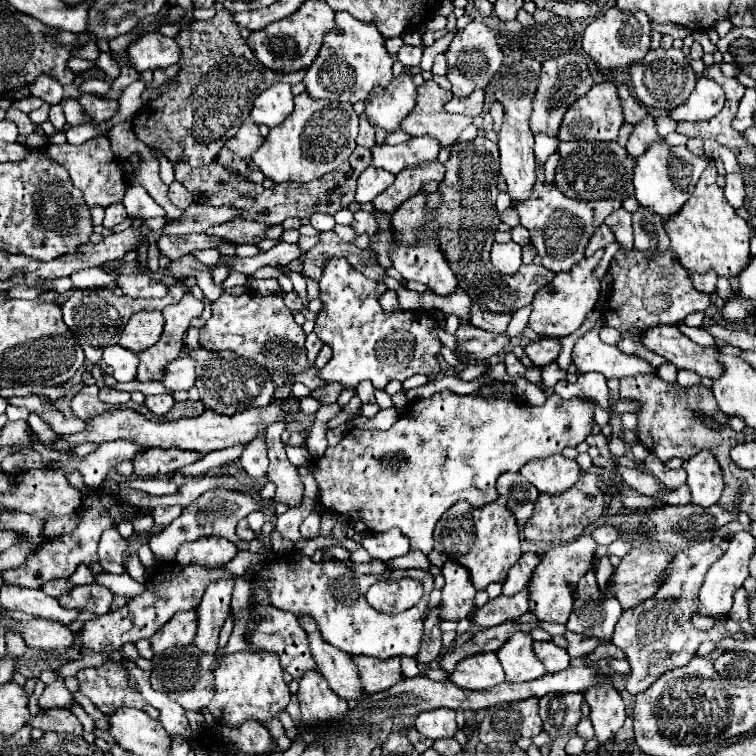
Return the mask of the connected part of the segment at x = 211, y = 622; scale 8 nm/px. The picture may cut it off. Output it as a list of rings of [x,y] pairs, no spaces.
[[[232,579],[210,583],[206,589],[200,607],[196,609],[198,615],[198,631],[194,637],[194,645],[202,653],[216,653],[218,651],[218,635],[220,629],[230,615],[230,595],[232,595]]]

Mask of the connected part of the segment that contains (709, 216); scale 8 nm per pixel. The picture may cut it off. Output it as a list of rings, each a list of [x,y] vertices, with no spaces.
[[[714,161],[700,175],[692,197],[686,201],[682,211],[666,221],[666,231],[670,237],[670,249],[676,251],[680,263],[692,273],[716,271],[718,277],[734,279],[750,263],[750,235],[752,227],[736,215],[734,207],[728,205],[724,191],[716,185]]]

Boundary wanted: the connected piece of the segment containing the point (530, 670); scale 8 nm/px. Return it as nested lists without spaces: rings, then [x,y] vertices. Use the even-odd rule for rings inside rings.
[[[518,631],[498,651],[498,659],[506,671],[508,683],[534,681],[534,679],[546,675],[544,665],[534,655],[532,643],[534,643],[534,639],[530,635]]]

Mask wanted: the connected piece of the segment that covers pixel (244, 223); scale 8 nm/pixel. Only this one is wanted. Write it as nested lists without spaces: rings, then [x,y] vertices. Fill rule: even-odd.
[[[236,219],[224,225],[216,225],[208,229],[208,235],[216,235],[222,239],[228,239],[236,245],[258,245],[264,241],[264,231],[268,229],[266,223],[256,223],[248,219]]]

